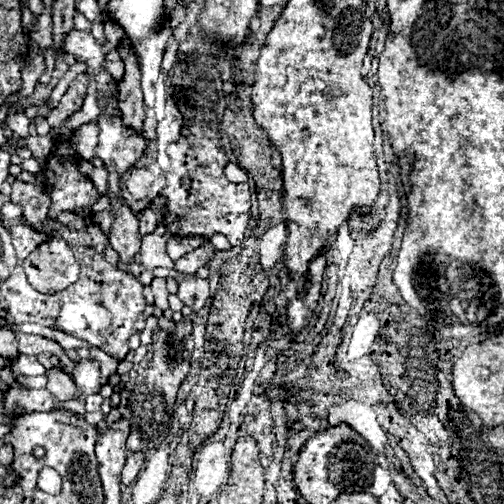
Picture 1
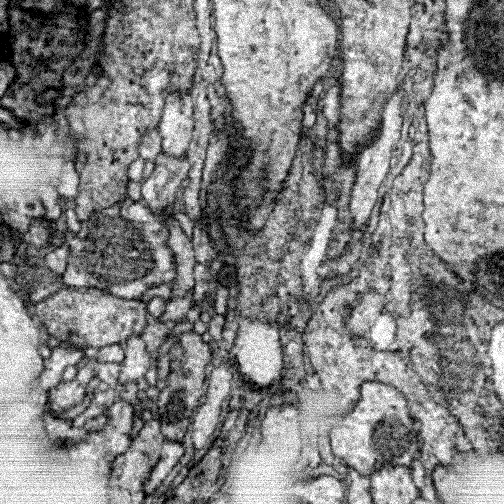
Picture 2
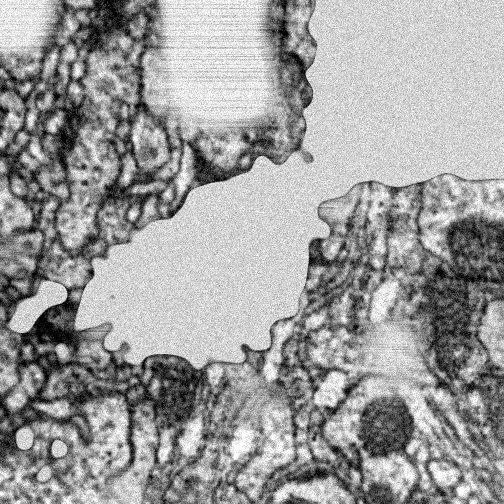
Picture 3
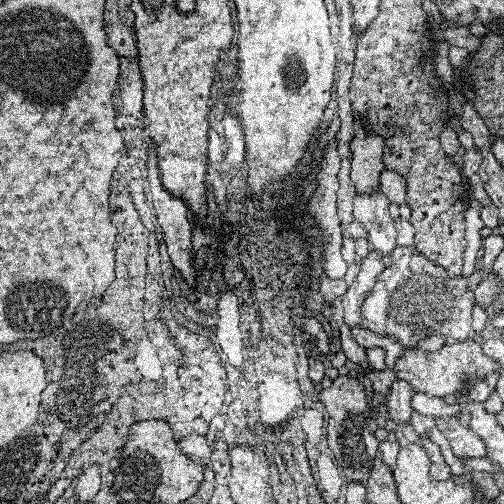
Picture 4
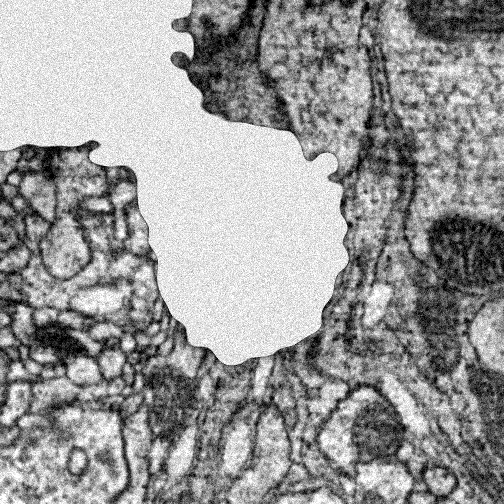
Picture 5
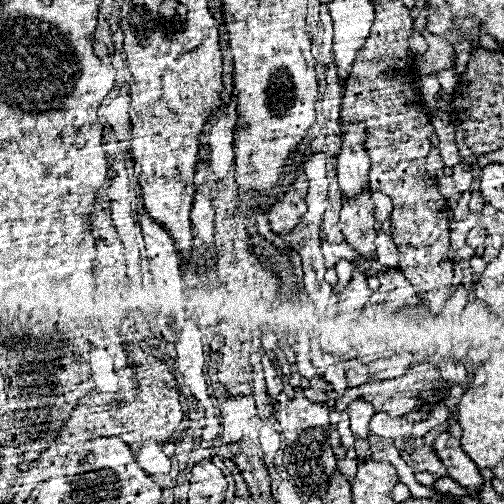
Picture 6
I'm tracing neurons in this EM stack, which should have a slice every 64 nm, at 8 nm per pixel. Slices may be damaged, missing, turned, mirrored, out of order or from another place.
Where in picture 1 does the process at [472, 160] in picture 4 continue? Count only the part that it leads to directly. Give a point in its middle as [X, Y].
[20, 122]

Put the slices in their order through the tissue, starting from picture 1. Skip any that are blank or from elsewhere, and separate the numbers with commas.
1, 5, 3, 6, 4, 2

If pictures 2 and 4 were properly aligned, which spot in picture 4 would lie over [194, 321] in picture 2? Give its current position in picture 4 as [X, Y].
[341, 367]

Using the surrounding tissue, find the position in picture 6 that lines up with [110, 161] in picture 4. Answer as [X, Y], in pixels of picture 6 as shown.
[96, 180]

